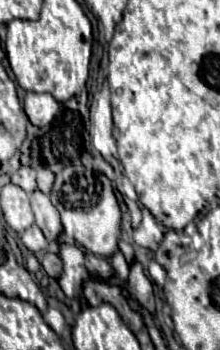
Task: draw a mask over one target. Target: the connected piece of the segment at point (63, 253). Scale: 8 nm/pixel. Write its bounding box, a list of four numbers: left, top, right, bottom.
[58,245,90,299]

